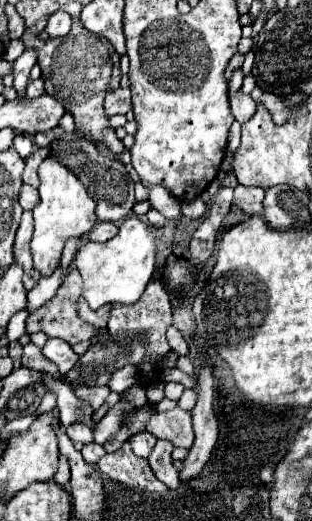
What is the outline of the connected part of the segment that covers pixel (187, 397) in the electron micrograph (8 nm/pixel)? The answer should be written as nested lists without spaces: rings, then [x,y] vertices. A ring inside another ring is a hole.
[[[185,389],[183,395],[181,395],[181,399],[177,401],[177,405],[179,405],[181,409],[185,409],[185,411],[191,411],[191,409],[195,407],[195,401],[197,401],[197,393]]]

